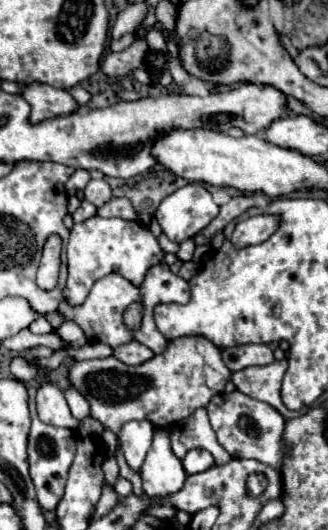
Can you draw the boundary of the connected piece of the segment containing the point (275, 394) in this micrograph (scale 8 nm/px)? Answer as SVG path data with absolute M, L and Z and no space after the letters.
M275 360L267 366L249 366L233 372L231 382L239 392L273 406L285 420L297 418L305 410L289 410L281 402L281 380L285 374L285 364L285 360Z

